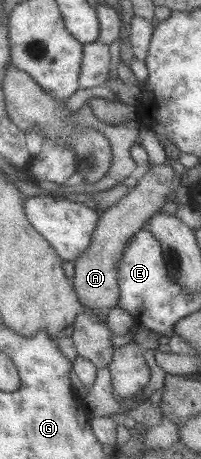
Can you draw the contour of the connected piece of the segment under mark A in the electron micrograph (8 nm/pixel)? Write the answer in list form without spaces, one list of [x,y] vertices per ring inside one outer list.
[[[153,166],[120,202],[108,207],[106,212],[99,216],[90,246],[76,258],[72,278],[74,290],[84,307],[112,309],[119,304],[118,262],[122,260],[122,250],[126,248],[130,238],[134,238],[134,234],[138,234],[138,231],[147,225],[148,220],[162,210],[164,204],[168,202],[166,196],[172,194],[172,190],[177,186],[176,178],[177,174],[171,166]]]

